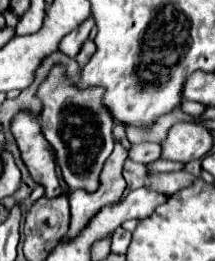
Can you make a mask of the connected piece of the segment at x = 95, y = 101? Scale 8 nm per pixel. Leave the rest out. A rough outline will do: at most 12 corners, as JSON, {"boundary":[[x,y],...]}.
{"boundary":[[60,65],[38,97],[42,133],[72,191],[94,193],[114,149],[100,87]]}

